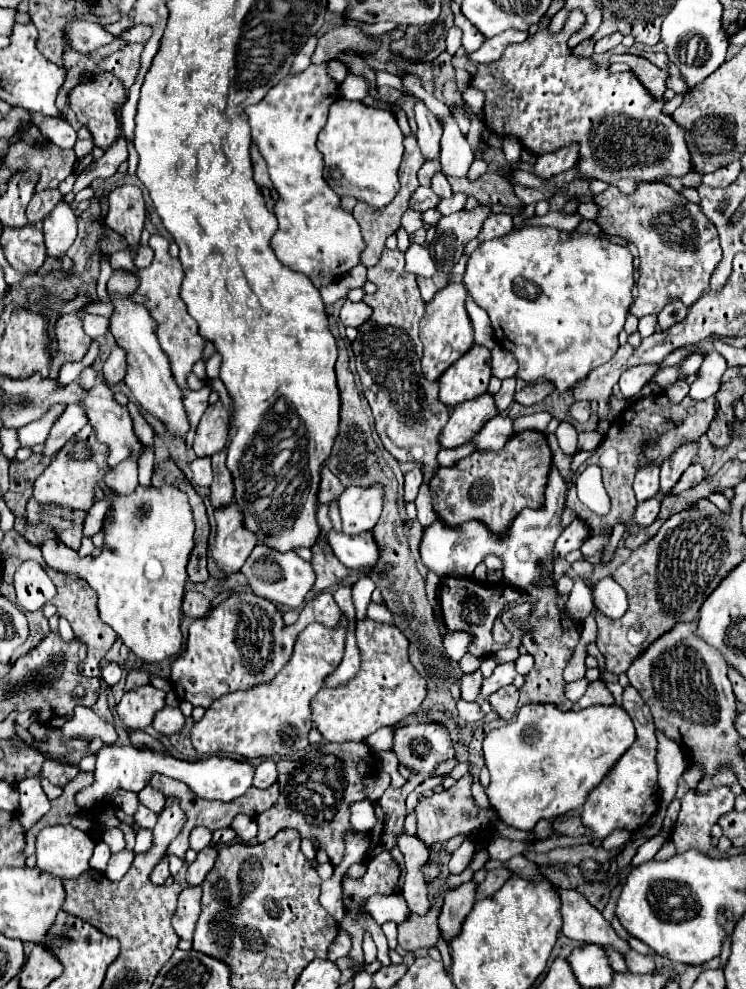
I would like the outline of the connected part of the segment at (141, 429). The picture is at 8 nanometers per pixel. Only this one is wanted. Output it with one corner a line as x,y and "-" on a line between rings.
128,402
128,412
130,412
132,420
134,420
134,432
136,432
136,436
140,438
140,442
152,446
152,444
154,444
154,430
152,430
152,426
144,420
144,416
140,414
140,410
138,410
138,406
136,406
134,402

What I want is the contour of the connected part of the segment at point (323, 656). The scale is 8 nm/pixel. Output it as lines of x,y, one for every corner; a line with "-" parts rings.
346,618
340,628
326,628
310,624
298,636
290,662
270,682
256,686
248,692
226,694
206,710
204,718
190,730
190,740
200,754
238,754
242,758
270,758
290,756
308,746
310,722
310,698
322,688
324,678
336,670
344,654

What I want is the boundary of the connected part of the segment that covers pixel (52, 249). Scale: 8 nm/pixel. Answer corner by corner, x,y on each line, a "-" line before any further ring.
58,202
52,214
42,220
42,232
48,258
60,262
76,240
76,216
72,208
66,202

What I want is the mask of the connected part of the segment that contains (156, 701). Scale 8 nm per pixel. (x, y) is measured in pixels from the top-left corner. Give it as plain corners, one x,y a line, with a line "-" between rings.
136,686
128,690
120,704
118,704
118,716
130,730
144,730
152,724
154,714
162,710
166,692
156,690
154,686

